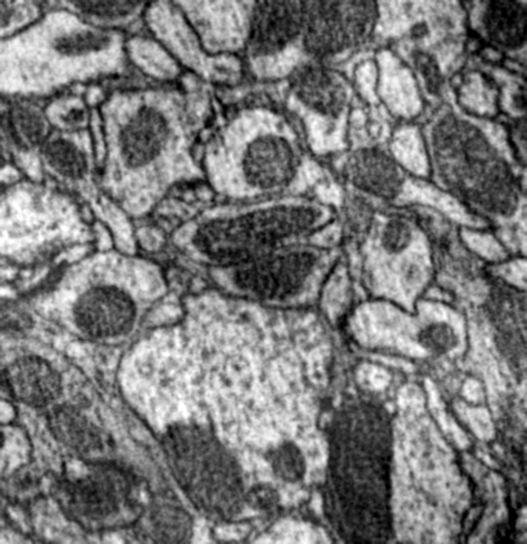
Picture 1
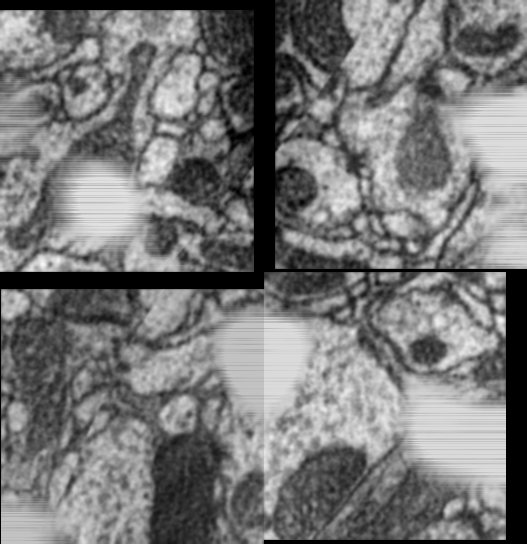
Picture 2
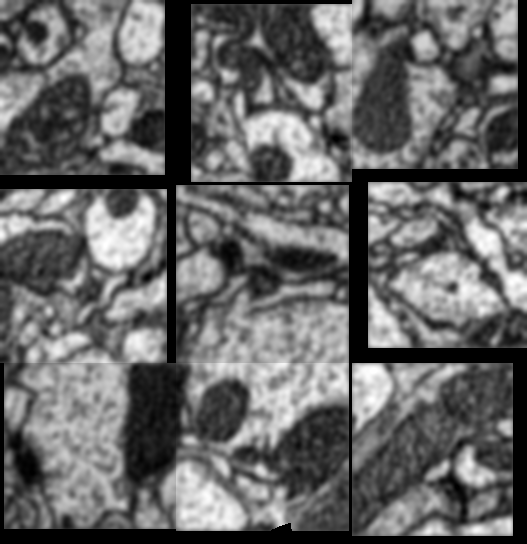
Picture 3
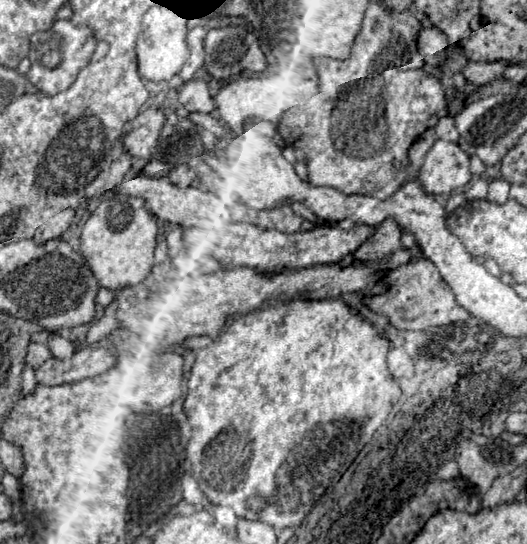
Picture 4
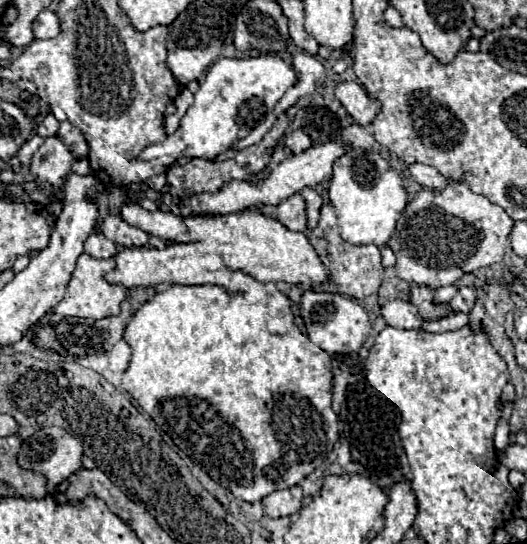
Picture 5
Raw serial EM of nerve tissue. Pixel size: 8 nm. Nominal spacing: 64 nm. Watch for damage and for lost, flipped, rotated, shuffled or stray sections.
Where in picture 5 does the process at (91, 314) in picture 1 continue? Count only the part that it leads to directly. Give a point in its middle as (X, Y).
(87, 296)

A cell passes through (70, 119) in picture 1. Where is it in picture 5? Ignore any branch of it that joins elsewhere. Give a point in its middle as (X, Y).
(49, 127)

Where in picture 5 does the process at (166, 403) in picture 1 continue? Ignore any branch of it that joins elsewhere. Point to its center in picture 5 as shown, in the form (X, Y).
(243, 383)

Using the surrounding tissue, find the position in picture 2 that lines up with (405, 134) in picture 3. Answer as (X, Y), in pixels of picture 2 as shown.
(447, 166)

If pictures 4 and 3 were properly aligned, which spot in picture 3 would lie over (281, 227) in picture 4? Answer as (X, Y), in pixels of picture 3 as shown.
(303, 224)

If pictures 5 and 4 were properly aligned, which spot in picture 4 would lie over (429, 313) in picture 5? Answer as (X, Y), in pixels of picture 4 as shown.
(69, 359)

